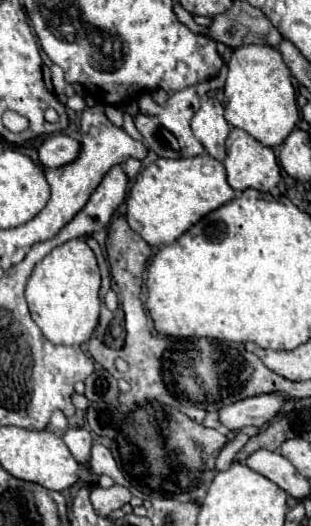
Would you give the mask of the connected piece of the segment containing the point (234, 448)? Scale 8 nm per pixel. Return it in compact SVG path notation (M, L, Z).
M245 426L243 430L239 430L237 436L235 436L233 440L229 440L229 442L223 446L223 450L219 452L219 456L217 456L217 460L215 460L217 470L227 470L227 468L233 464L235 454L237 454L237 452L245 446L245 442L247 442L251 436L255 436L257 432L259 432L259 428L255 428L255 426Z

